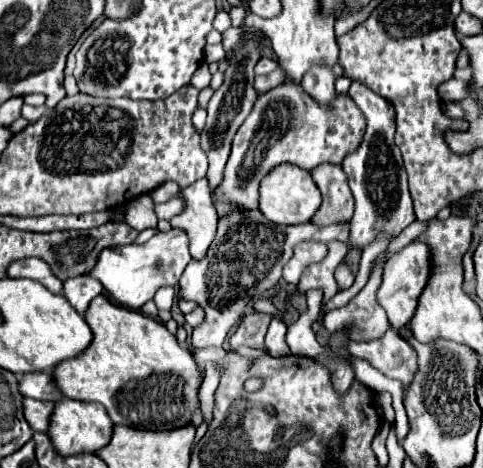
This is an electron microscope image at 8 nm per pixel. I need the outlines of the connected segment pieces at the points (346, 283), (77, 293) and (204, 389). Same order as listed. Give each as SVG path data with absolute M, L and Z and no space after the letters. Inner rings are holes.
M343 258L343 262L339 262L339 266L335 268L335 280L337 280L337 284L341 286L341 290L345 290L345 288L349 288L353 284L353 278L355 278L353 270L351 270L347 258Z
M79 276L79 278L71 278L65 282L63 288L63 296L71 302L71 306L79 312L85 314L91 300L95 296L99 296L103 292L103 286L99 284L99 280L91 278L91 276Z
M207 362L205 380L203 380L203 386L199 390L203 422L211 422L213 420L213 394L215 394L217 384L219 384L219 368L215 368L213 362Z

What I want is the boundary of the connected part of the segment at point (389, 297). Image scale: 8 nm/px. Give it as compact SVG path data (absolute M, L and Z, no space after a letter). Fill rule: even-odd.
M411 242L409 246L405 246L401 252L393 254L389 258L389 262L385 264L385 272L383 272L383 282L381 288L377 292L377 300L379 304L385 308L389 324L395 324L395 328L403 328L409 324L411 316L415 314L417 308L417 300L423 292L423 288L427 286L427 278L431 276L433 264L431 264L431 250L425 242Z

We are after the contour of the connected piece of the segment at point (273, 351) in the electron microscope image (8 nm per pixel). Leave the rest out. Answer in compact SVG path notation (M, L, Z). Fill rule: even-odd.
M273 318L271 324L269 324L269 330L267 330L265 346L267 346L269 354L275 356L275 358L281 358L281 356L289 356L291 354L287 342L285 342L285 332L287 332L287 326L279 318Z

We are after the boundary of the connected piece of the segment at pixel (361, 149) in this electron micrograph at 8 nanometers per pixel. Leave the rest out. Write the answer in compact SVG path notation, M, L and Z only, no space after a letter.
M351 84L347 90L351 100L359 106L367 120L367 128L361 144L343 158L341 166L349 178L349 188L355 196L355 214L351 218L351 244L365 248L379 230L387 230L391 236L397 236L405 226L415 220L413 200L407 186L407 172L401 160L401 152L393 140L395 136L395 112L391 102L373 94L363 84Z

